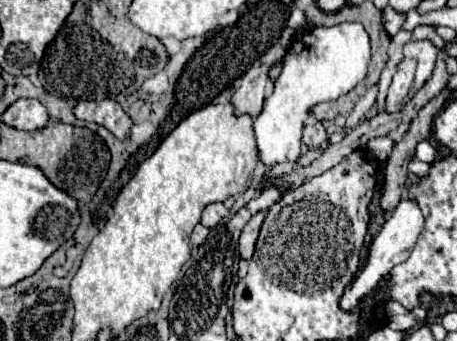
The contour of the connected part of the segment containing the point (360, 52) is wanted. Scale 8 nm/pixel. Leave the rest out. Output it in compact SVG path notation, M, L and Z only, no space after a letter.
M344 22L332 28L314 28L294 38L284 58L284 68L274 80L272 94L264 100L260 116L254 120L258 156L266 168L296 162L300 156L302 122L314 104L336 100L364 80L370 62L370 42L364 26Z

